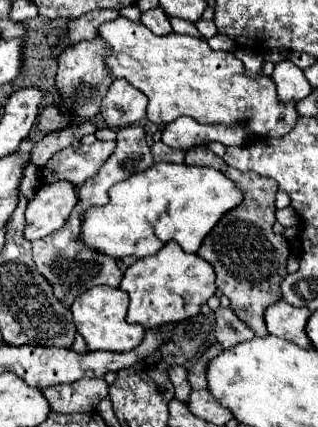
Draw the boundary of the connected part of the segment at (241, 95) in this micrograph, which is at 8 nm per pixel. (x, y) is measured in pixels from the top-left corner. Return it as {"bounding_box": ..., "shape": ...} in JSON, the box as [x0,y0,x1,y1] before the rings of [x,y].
{"bounding_box":[100,17,302,137],"shape":[[[124,17],[104,23],[100,27],[100,37],[104,37],[104,41],[112,47],[112,55],[106,61],[112,75],[124,77],[148,97],[148,119],[156,125],[166,125],[182,115],[188,115],[198,123],[206,123],[206,125],[218,125],[218,123],[226,127],[242,125],[250,133],[260,137],[282,137],[288,131],[292,131],[294,123],[298,123],[298,119],[302,117],[296,111],[296,101],[282,103],[278,99],[276,83],[272,77],[250,75],[246,69],[242,69],[242,61],[236,59],[234,53],[214,51],[202,37],[190,37],[190,35],[178,35],[178,33],[158,37],[148,27],[142,27],[140,23],[134,23]]]}

